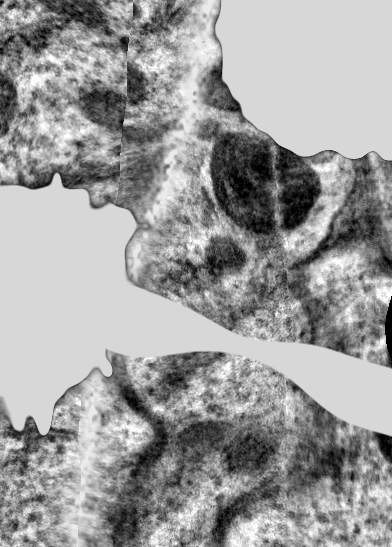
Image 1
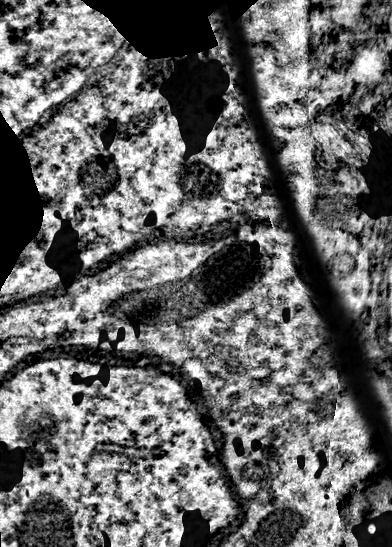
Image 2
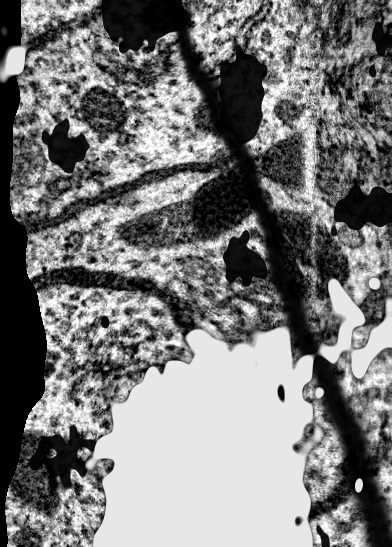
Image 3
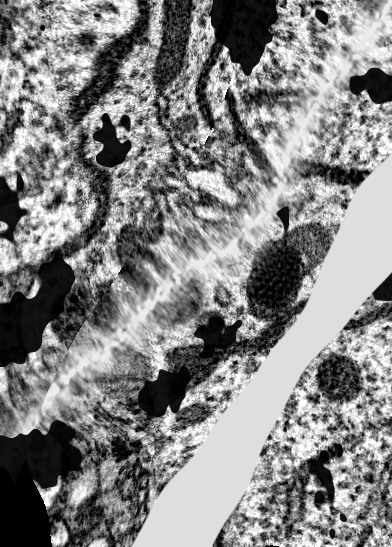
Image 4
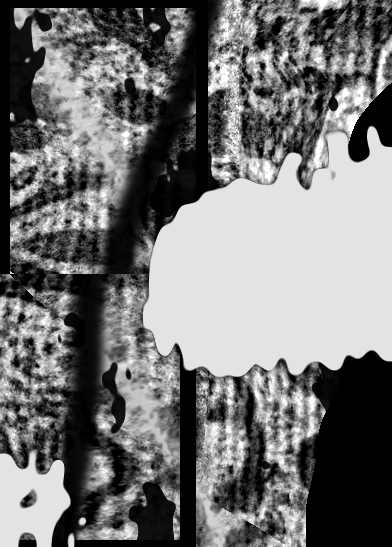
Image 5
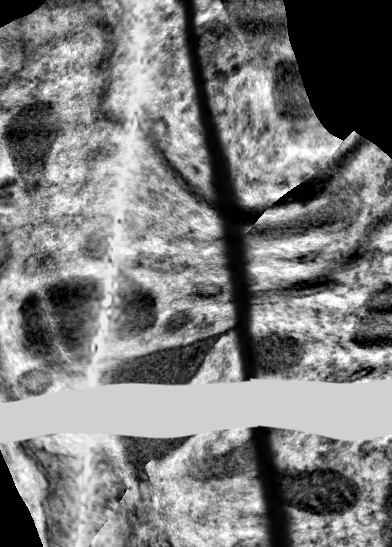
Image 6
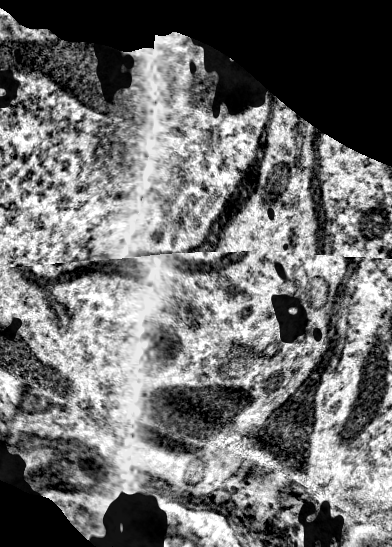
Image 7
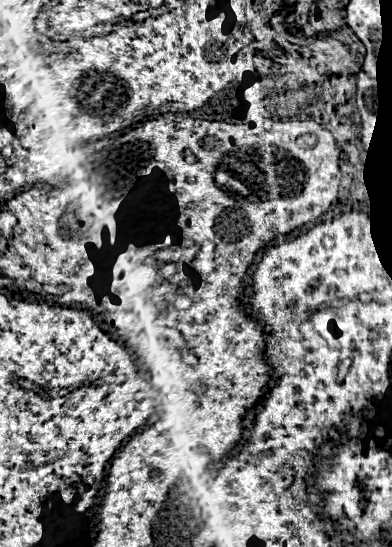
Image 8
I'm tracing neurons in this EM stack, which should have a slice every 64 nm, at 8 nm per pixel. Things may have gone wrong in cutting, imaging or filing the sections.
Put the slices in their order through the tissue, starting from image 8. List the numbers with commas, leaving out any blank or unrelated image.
8, 4, 3, 2, 1, 5, 6, 7

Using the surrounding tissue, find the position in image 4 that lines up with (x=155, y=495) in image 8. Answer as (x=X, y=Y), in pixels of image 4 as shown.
(x=196, y=1)

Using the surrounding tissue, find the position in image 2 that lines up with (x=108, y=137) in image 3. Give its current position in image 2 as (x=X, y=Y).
(x=105, y=208)

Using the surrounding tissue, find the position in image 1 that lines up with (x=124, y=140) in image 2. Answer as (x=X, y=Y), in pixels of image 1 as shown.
(x=20, y=59)

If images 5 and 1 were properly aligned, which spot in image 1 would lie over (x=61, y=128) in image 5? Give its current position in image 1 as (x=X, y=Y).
(x=0, y=123)

